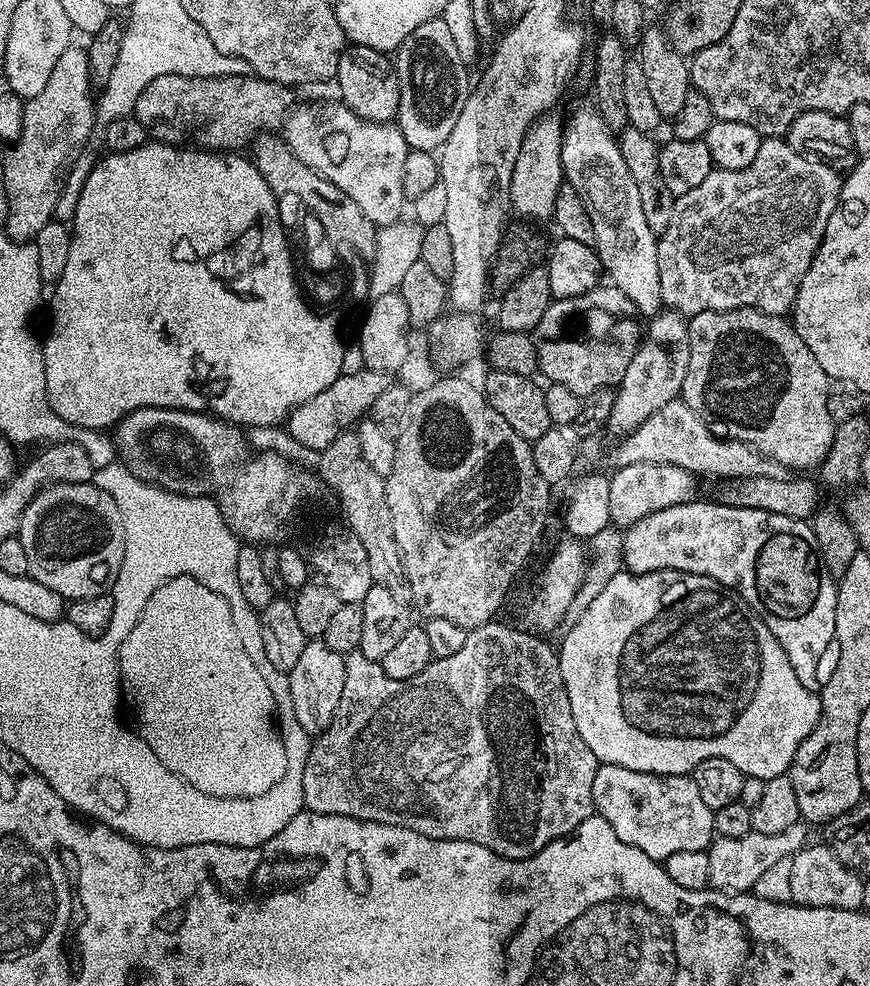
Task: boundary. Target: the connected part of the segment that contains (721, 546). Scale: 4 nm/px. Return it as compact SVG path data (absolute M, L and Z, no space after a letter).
M694 498L678 506L666 506L666 510L654 510L654 514L638 518L638 522L624 532L623 567L637 576L658 570L702 574L706 578L714 578L714 582L722 582L722 586L734 588L762 618L770 634L778 638L782 650L786 650L786 658L790 658L790 666L794 666L794 674L798 674L798 682L819 693L822 687L820 663L836 638L834 606L837 581L832 579L822 562L818 538L814 538L811 523L757 508L741 508L735 503L715 504L712 500L700 499Z

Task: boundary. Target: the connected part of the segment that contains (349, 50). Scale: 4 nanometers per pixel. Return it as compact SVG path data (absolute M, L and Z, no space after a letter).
M349 43L338 58L338 70L334 81L340 87L339 99L359 120L386 124L396 120L400 105L400 87L395 63L385 53L370 46Z

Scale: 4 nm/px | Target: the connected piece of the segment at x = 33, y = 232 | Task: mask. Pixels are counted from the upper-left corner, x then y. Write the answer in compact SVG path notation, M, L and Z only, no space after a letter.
M69 46L62 50L42 94L25 99L20 136L9 147L12 149L4 160L2 175L6 178L8 199L6 231L12 240L35 241L38 230L42 230L42 226L49 224L57 215L60 184L56 179L64 168L68 144L82 143L91 134L92 128L97 127L88 54L83 47L76 47Z

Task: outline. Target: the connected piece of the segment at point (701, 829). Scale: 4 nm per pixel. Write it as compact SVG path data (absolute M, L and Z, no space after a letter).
M600 764L594 774L594 798L592 799L595 811L606 822L610 822L610 830L622 838L630 846L642 850L642 854L651 860L663 862L670 858L670 854L679 854L681 850L705 851L714 839L712 830L713 808L702 802L698 795L698 786L692 781L691 775L659 776L653 772L639 772L626 770L626 766Z

